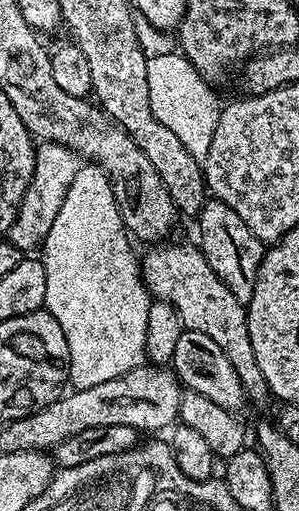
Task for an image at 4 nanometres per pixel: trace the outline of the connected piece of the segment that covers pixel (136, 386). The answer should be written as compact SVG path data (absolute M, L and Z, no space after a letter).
M143 365L115 379L102 379L98 385L98 423L101 427L128 425L140 433L173 428L179 422L183 390L177 374L165 366Z

